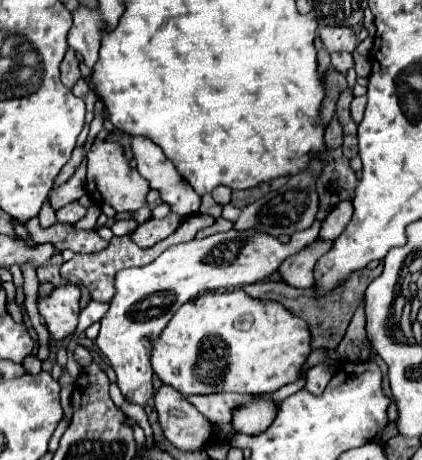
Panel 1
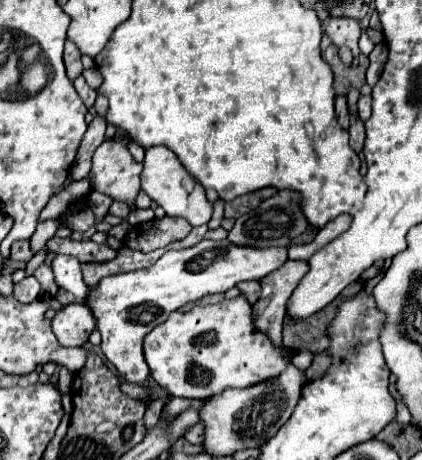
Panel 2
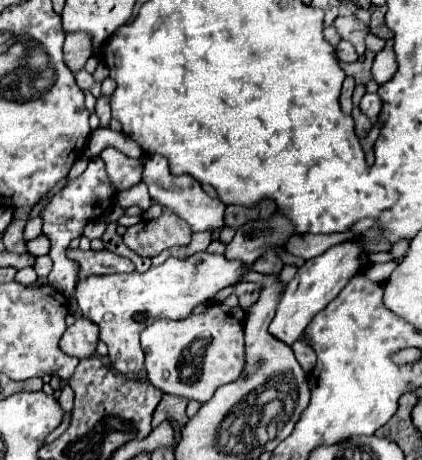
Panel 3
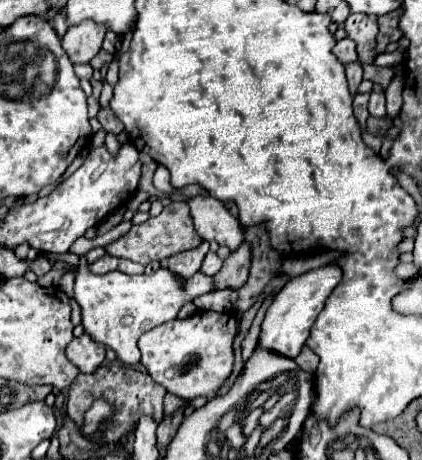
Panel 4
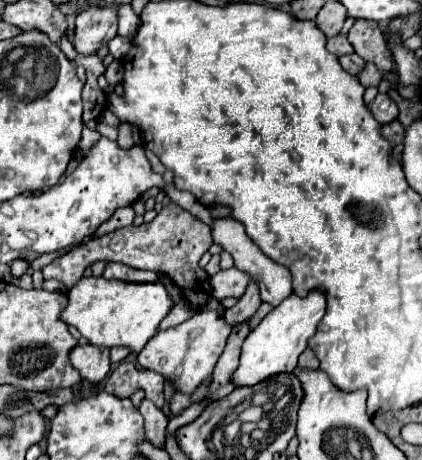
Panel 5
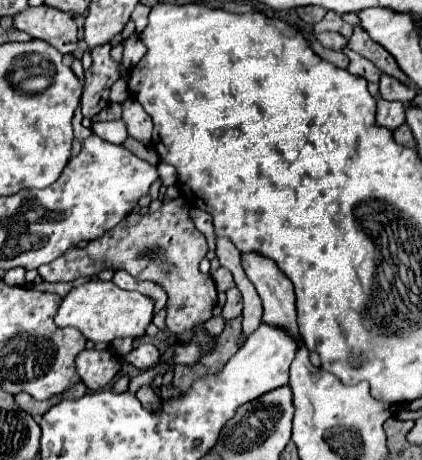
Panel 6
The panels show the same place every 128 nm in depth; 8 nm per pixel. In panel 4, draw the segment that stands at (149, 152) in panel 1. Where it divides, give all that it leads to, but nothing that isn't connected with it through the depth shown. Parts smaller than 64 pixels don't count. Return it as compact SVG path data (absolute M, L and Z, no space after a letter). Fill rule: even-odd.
M158 166L156 174L154 174L154 186L162 192L172 192L172 184L170 184L170 172L164 170L164 166ZM196 196L188 200L188 204L194 226L204 240L216 240L220 246L228 246L230 252L244 242L244 230L240 228L238 218L234 218L220 200L212 196Z

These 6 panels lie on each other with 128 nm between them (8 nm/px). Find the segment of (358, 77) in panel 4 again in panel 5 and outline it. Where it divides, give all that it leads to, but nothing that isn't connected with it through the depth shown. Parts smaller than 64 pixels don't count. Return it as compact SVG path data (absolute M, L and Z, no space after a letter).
M350 54L350 56L342 56L340 58L342 62L342 68L348 72L348 74L360 74L360 70L364 68L364 60L358 56L358 54Z

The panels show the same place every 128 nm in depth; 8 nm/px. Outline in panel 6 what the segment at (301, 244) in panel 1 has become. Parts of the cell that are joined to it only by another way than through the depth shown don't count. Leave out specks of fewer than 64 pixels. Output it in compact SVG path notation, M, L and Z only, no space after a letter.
M90 280L82 286L74 286L62 298L62 304L54 316L54 324L60 328L78 328L88 340L110 344L114 338L124 336L142 338L146 326L152 322L152 308L154 302L148 296L140 296L140 292L120 290L116 284L104 280Z

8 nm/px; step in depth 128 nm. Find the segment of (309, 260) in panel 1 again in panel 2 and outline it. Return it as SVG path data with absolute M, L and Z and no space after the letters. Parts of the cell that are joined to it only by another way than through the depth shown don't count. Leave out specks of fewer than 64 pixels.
M286 260L284 266L280 266L276 272L270 272L268 276L260 278L262 294L258 302L252 306L254 326L258 332L264 332L272 344L280 350L284 350L282 344L282 320L286 314L286 302L294 288L298 286L300 278L308 272L308 262L294 262Z

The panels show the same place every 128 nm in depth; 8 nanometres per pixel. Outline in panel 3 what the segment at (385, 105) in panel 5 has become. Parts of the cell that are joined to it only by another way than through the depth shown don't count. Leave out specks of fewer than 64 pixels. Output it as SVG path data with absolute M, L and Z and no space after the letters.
M366 94L360 102L360 110L370 118L370 120L376 120L380 110L382 110L382 100L378 94Z

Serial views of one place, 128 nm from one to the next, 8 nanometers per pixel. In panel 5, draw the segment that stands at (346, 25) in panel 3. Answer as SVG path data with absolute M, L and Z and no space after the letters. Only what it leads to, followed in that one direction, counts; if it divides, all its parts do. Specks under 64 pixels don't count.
M356 20L354 26L348 32L348 40L350 40L354 52L360 58L374 62L382 72L394 72L396 70L392 52L386 44L384 30L378 22L374 22L374 20Z

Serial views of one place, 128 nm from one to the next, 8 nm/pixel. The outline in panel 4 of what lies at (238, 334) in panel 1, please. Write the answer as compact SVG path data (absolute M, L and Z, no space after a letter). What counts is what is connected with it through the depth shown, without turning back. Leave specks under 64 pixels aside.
M196 312L184 320L166 322L140 336L142 366L170 394L182 400L206 396L212 400L218 388L230 378L234 368L232 342L238 332L238 316L234 312Z

